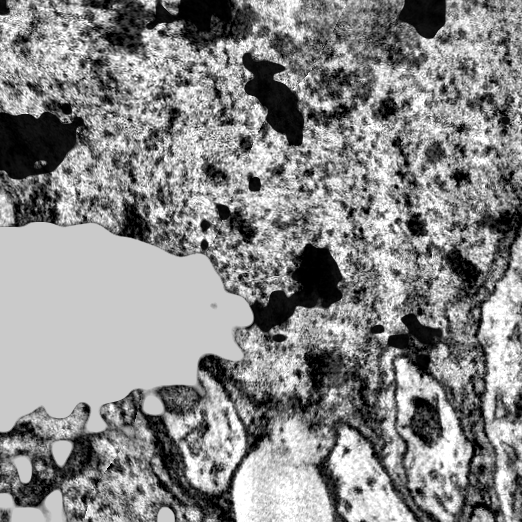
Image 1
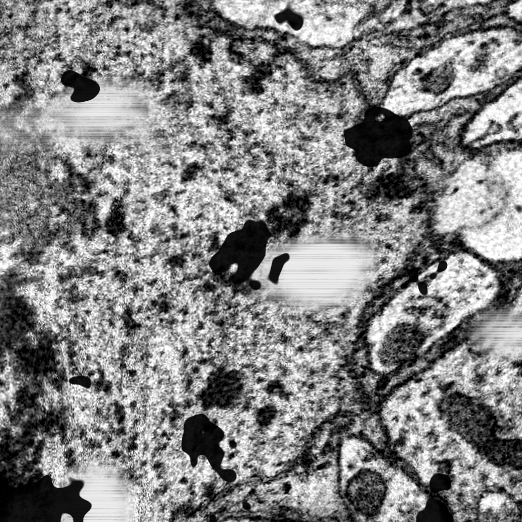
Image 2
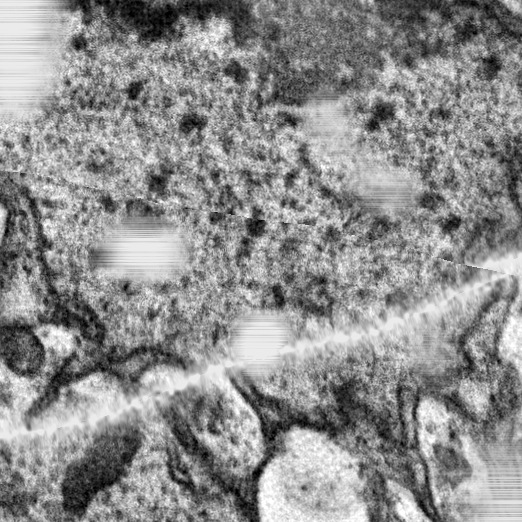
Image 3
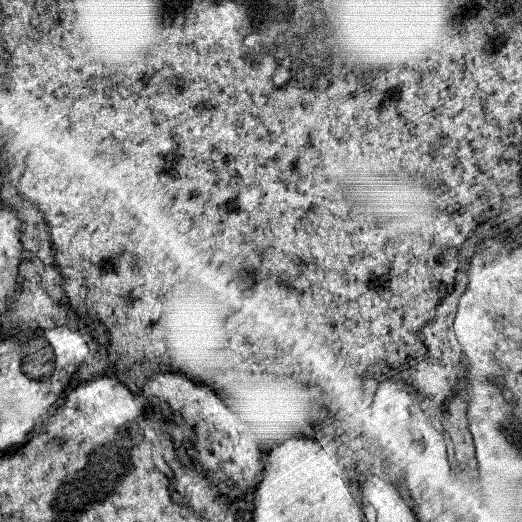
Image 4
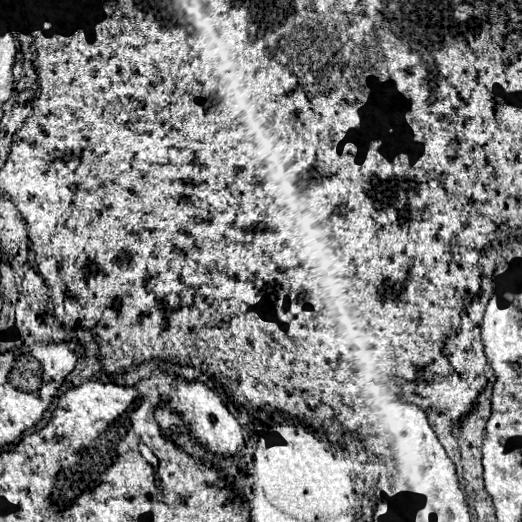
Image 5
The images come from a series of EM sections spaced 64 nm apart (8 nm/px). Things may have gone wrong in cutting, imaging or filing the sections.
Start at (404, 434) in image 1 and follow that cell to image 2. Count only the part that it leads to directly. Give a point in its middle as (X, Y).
(462, 65)

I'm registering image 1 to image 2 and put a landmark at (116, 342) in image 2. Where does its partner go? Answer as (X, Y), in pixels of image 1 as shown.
(192, 115)

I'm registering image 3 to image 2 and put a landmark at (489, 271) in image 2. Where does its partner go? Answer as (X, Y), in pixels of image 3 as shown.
(247, 475)

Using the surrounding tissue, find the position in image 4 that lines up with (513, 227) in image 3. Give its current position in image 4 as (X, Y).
(519, 215)

